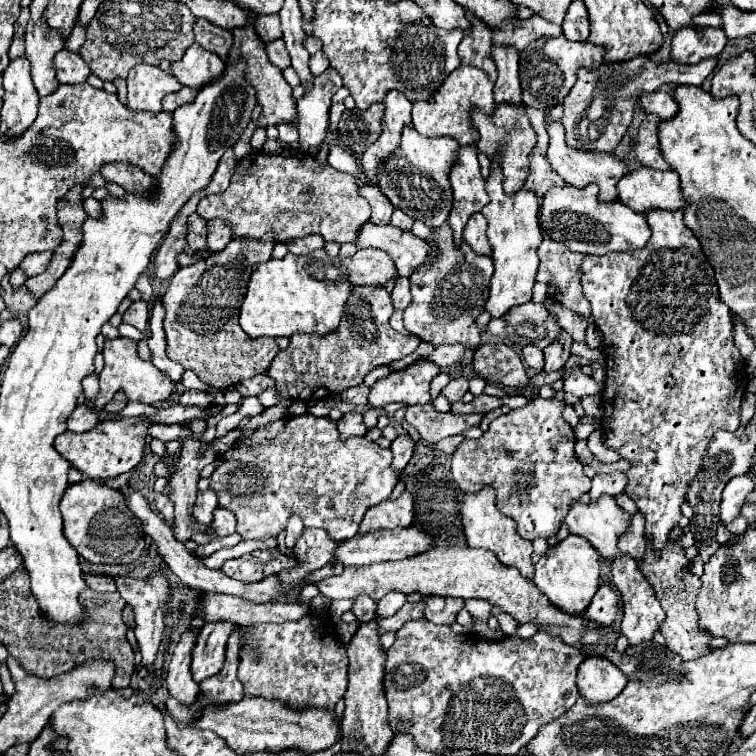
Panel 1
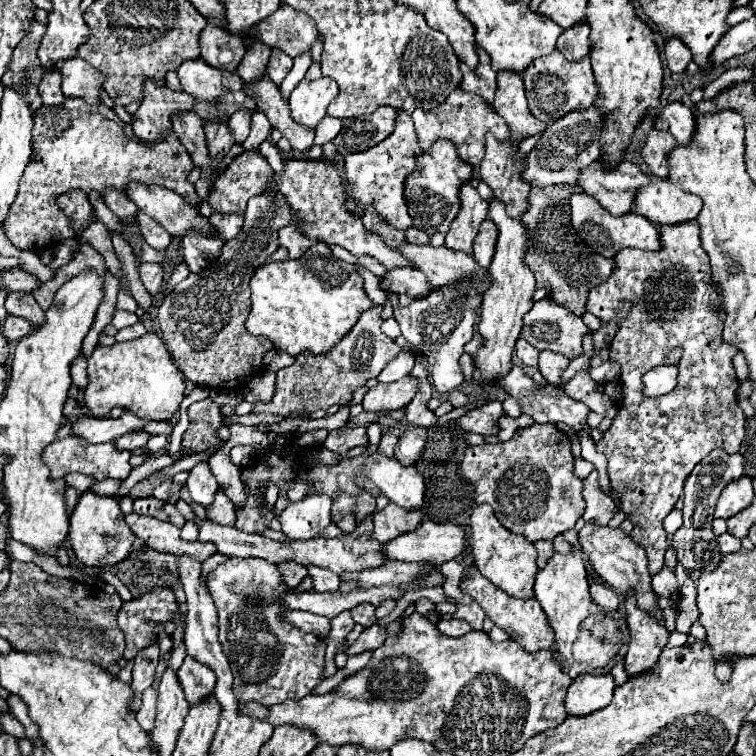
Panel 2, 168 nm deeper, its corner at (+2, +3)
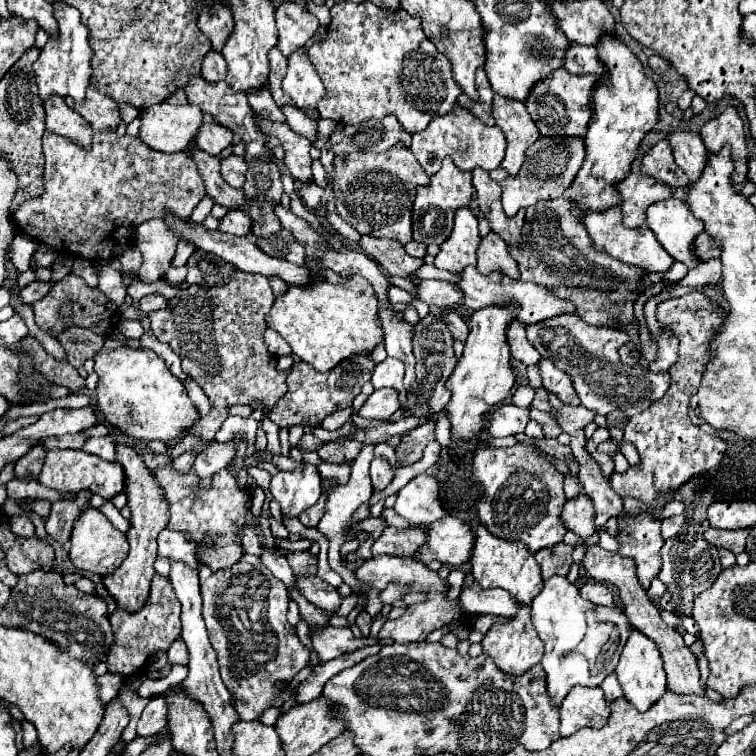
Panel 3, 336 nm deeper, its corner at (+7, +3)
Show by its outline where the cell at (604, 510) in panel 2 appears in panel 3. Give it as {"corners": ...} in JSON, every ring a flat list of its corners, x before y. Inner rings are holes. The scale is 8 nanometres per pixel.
{"corners":[[578,496,570,502,566,502,564,510,562,510,562,524,570,532,574,532,582,538,592,536,596,526,594,526,594,506,592,506,590,498,588,496]]}

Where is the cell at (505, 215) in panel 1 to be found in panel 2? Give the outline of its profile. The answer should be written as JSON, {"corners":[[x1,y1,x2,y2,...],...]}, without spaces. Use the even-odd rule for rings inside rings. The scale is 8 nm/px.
{"corners":[[497,198,489,200,487,218,493,220,495,226,499,228,499,238,497,238,493,262,489,266,491,286,485,290,483,304,481,304,479,334,485,338,485,344,477,352,475,364,479,366,485,380,497,380,511,370,511,356,523,326,523,316,533,306,535,276,533,270,525,264,525,258,529,254,529,230,521,222,521,218,509,218,503,202,499,202]]}

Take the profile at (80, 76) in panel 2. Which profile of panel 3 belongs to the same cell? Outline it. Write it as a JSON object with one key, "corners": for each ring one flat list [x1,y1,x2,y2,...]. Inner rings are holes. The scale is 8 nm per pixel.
{"corners":[[88,88,84,104,76,105,70,98,65,98,65,102,92,126,94,132,98,132,98,130,116,130,120,120,122,120,120,112,118,112,118,104,112,98,100,94,92,88]]}

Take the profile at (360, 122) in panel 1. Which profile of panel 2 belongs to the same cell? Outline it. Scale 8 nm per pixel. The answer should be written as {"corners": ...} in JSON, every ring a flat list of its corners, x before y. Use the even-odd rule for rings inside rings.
{"corners":[[381,106,369,116,363,118,347,118,343,120,341,132,335,136,333,144,341,156,363,152,381,140,385,140,393,132,395,122,395,108]]}

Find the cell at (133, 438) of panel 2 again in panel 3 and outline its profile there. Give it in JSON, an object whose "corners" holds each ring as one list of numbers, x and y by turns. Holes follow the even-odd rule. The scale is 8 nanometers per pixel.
{"corners":[[110,436,104,438,88,438,82,446,84,452,94,452,106,460,114,460,114,452,116,452,116,444]]}

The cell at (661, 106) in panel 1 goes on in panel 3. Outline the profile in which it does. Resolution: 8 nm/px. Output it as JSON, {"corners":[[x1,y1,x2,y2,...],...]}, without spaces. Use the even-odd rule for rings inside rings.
{"corners":[[678,130,668,136,668,142,674,148,676,164,686,172,690,182,696,182,708,160,708,150,706,150,700,134]]}

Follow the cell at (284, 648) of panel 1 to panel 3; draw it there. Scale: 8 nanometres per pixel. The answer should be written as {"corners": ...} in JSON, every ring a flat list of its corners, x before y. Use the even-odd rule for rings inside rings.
{"corners":[[240,562,226,570,210,570,208,566,200,566,200,588,204,598,204,622,210,634,210,642,218,654,218,666,226,688,236,696,236,712,242,720,256,720,270,702,282,692,276,690,276,682,292,680,306,664,310,652,300,644,296,632,292,632,286,612,288,612,288,590,278,582,270,570,262,564,248,564]]}

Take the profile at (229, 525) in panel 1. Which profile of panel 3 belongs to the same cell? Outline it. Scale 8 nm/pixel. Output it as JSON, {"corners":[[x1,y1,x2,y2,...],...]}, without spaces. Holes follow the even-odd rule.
{"corners":[[166,464,166,466,158,466,154,470,154,476,162,484,166,498,170,502,168,528,184,532,186,538,190,538,190,542,198,546,204,546,204,536,210,534,214,548,208,548,204,556,198,556,198,562,210,566,212,570,224,570,234,566,244,554,238,528,244,526,244,518,250,508,248,494,238,486,234,474,228,470,220,470,218,474,214,474,210,488,198,488,200,482,198,476,194,474,194,468,190,468,186,474,180,474,172,468,172,464]]}

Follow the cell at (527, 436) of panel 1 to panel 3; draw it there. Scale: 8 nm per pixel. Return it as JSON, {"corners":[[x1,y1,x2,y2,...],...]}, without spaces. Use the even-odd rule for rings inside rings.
{"corners":[[516,444,512,448,478,450,472,472,484,486,484,498,478,506,478,514,490,534,510,542,524,542,532,554,562,542,566,534,560,520,560,512,566,502,562,490,564,476,540,456,536,446]]}

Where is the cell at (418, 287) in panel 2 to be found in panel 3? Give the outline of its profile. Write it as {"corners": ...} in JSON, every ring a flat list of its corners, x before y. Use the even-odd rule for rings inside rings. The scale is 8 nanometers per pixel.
{"corners":[[420,280,416,286,418,298,426,304,436,304,436,306,462,306,462,290,458,286,442,282,442,280]]}

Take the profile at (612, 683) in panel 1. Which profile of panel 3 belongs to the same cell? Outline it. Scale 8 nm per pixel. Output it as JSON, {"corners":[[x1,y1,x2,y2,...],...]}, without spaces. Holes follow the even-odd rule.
{"corners":[[576,686,560,708,560,736,570,736,584,726,602,728,608,722,608,716,610,708,602,688]]}

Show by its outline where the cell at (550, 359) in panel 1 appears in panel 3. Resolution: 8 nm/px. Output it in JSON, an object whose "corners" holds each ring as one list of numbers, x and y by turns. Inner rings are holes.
{"corners":[[542,358,540,362,540,374,542,374,542,380,544,380,544,388,552,394,556,394,564,404,570,404,570,406,580,406,578,402,578,396,572,388,572,380,568,374,564,374,562,370,558,370,554,366,554,362]]}

